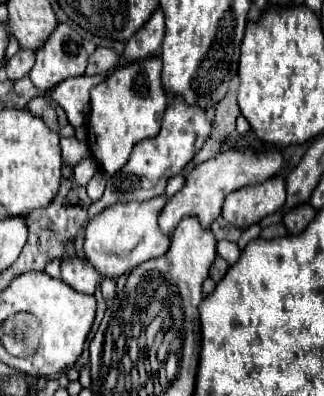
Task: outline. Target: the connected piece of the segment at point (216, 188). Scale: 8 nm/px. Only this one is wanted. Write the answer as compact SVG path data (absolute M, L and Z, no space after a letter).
M248 147L248 151L236 151L236 149L228 149L224 153L218 153L216 157L200 163L194 167L194 171L188 175L188 181L184 185L182 191L178 191L162 209L160 213L160 229L166 235L172 235L172 231L176 229L176 225L184 219L184 217L196 217L200 221L202 227L210 227L212 221L220 215L222 211L222 203L226 199L228 193L246 187L246 185L254 185L254 183L264 183L276 175L282 173L282 169L286 167L286 159L280 151L276 149L266 149L266 151L252 151Z

